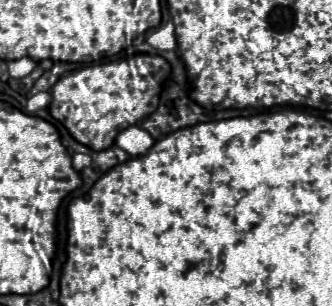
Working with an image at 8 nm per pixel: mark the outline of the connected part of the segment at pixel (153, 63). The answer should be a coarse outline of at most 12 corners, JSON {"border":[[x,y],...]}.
{"border":[[158,54],[84,66],[50,90],[50,114],[92,150],[158,106]]}

